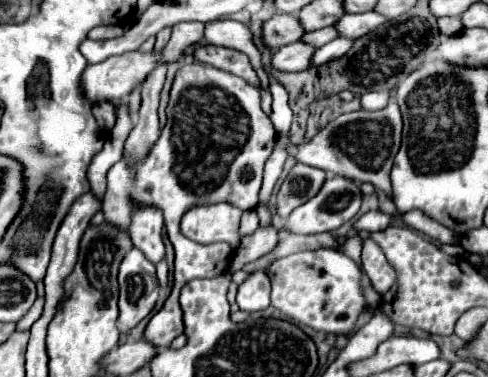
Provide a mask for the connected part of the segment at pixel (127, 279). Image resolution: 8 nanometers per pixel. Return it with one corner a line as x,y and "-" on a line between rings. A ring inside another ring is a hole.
132,248
120,264
120,316
118,324
128,334
142,318
146,318
158,300
158,278
154,264
138,250

